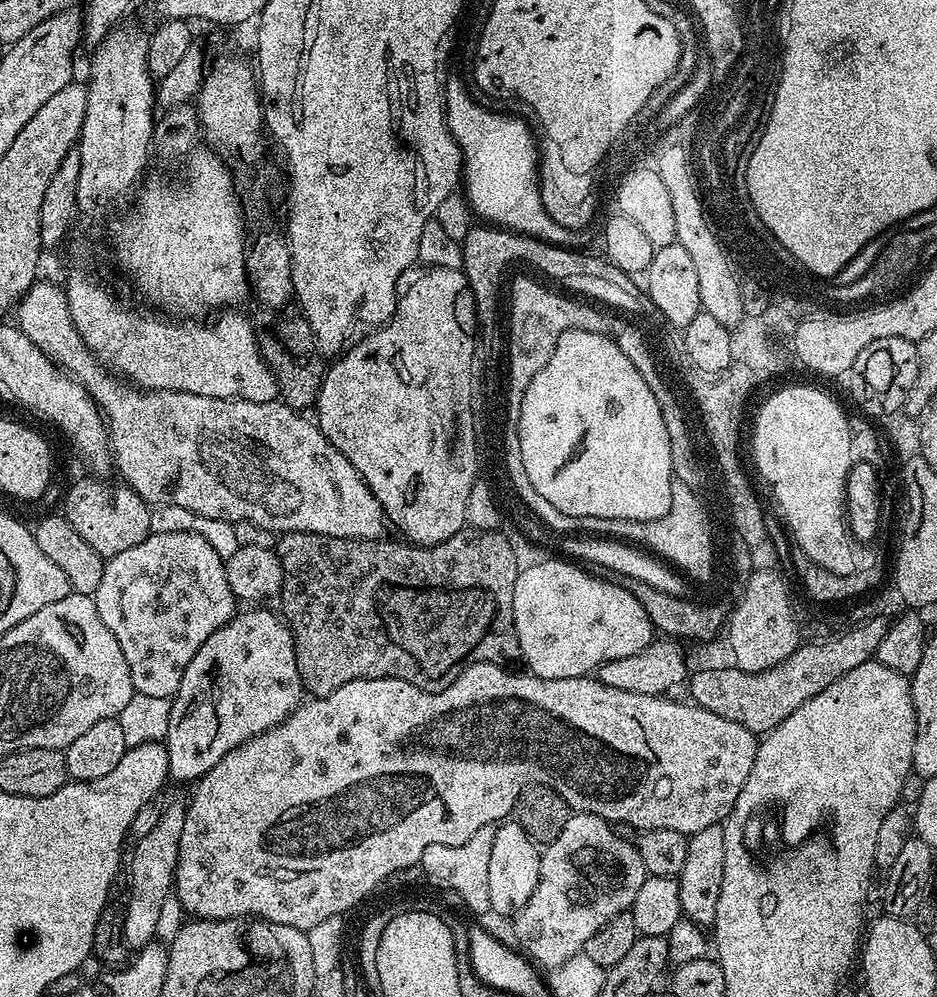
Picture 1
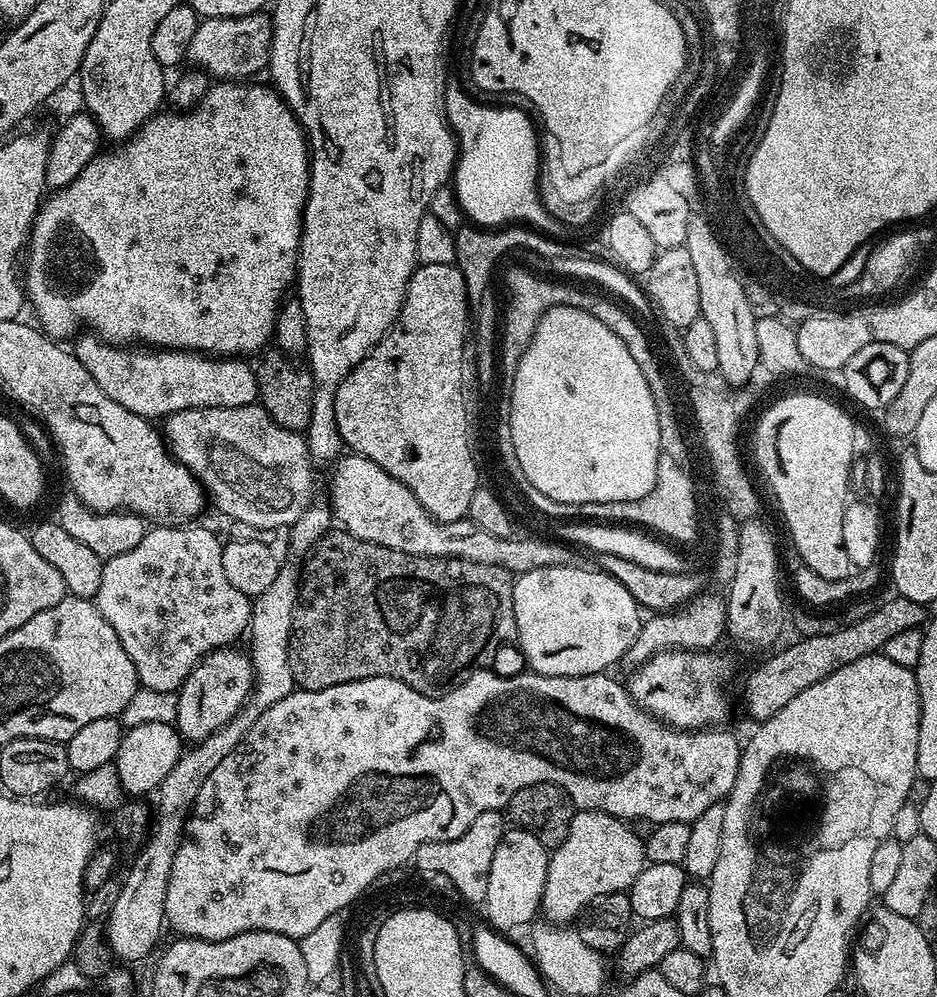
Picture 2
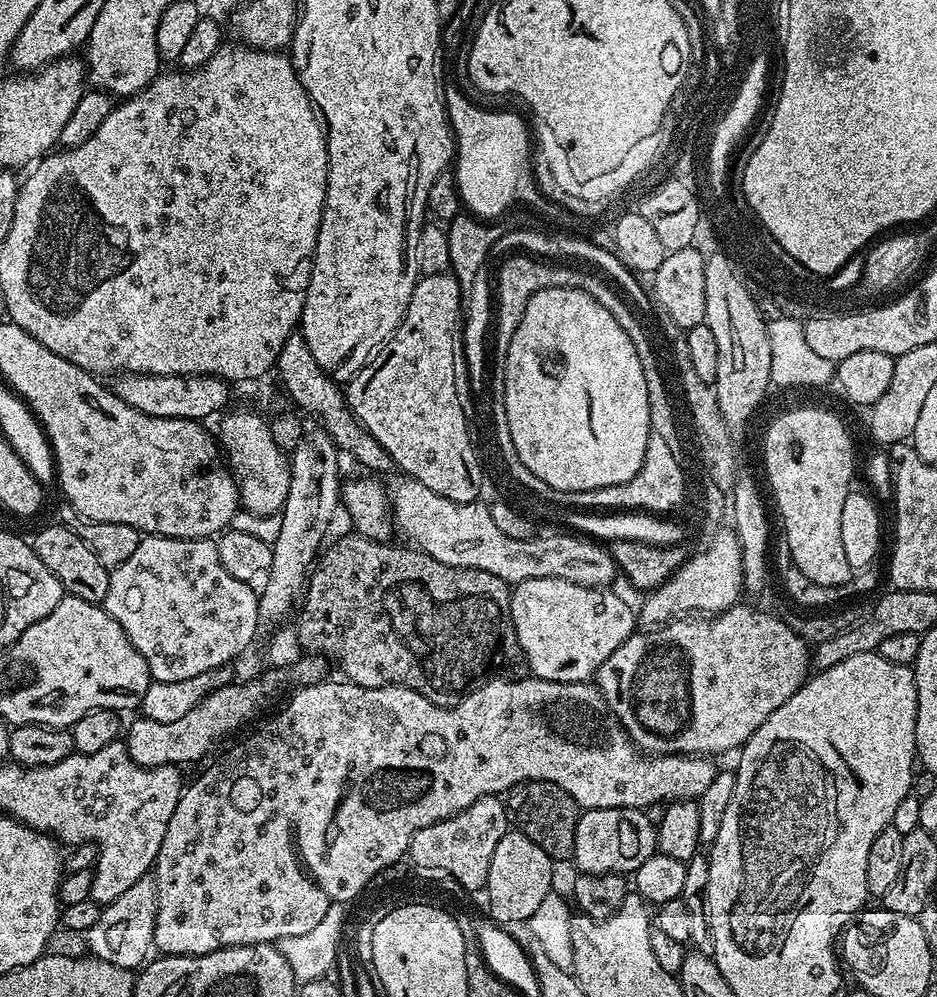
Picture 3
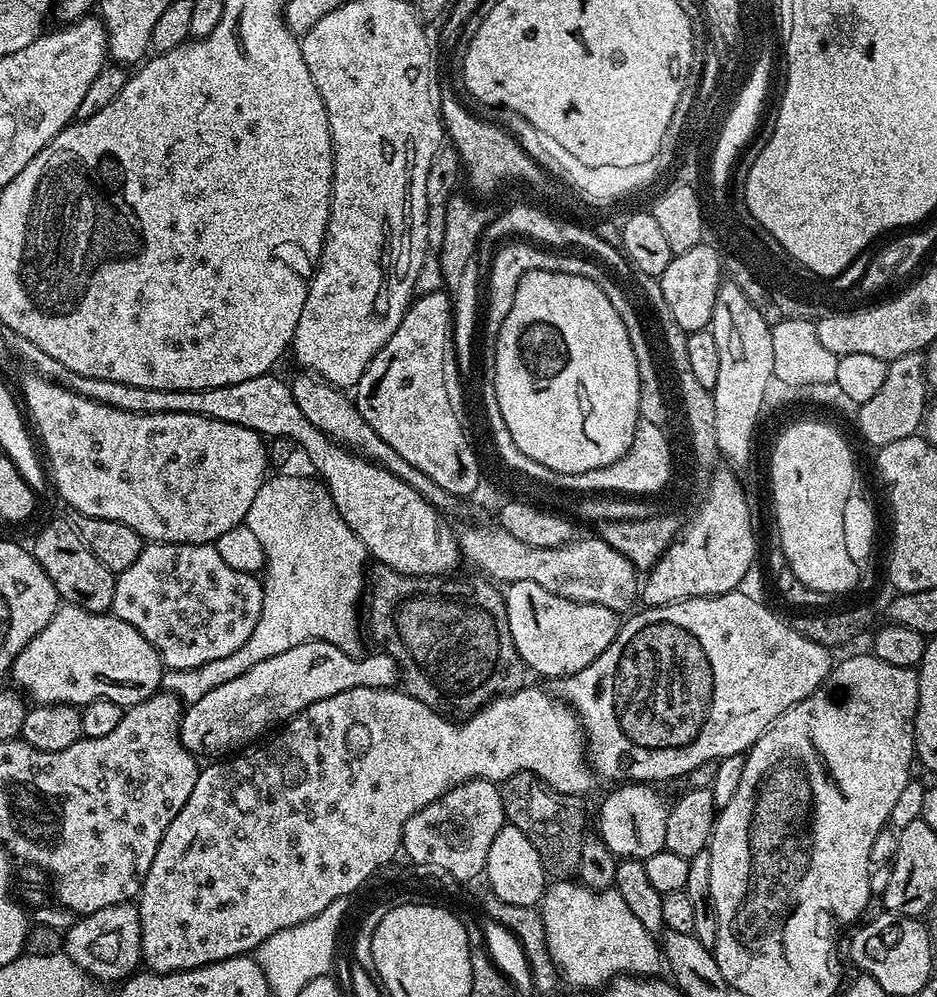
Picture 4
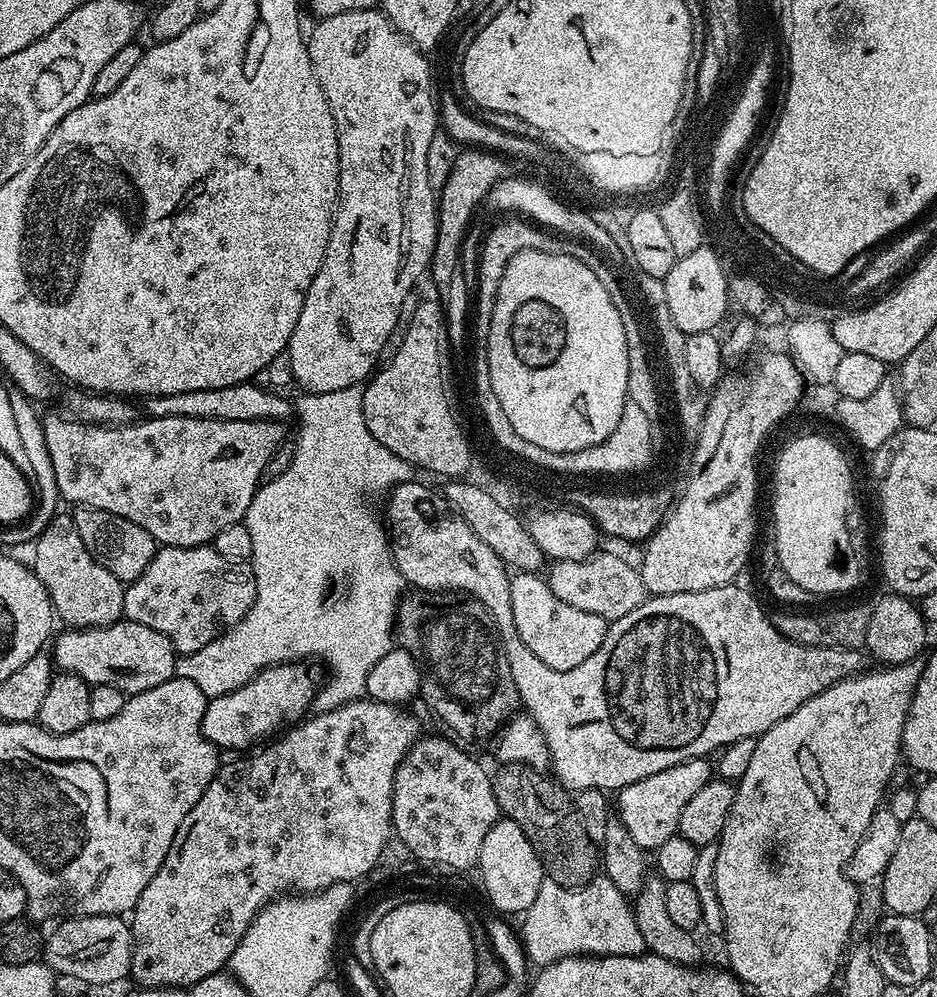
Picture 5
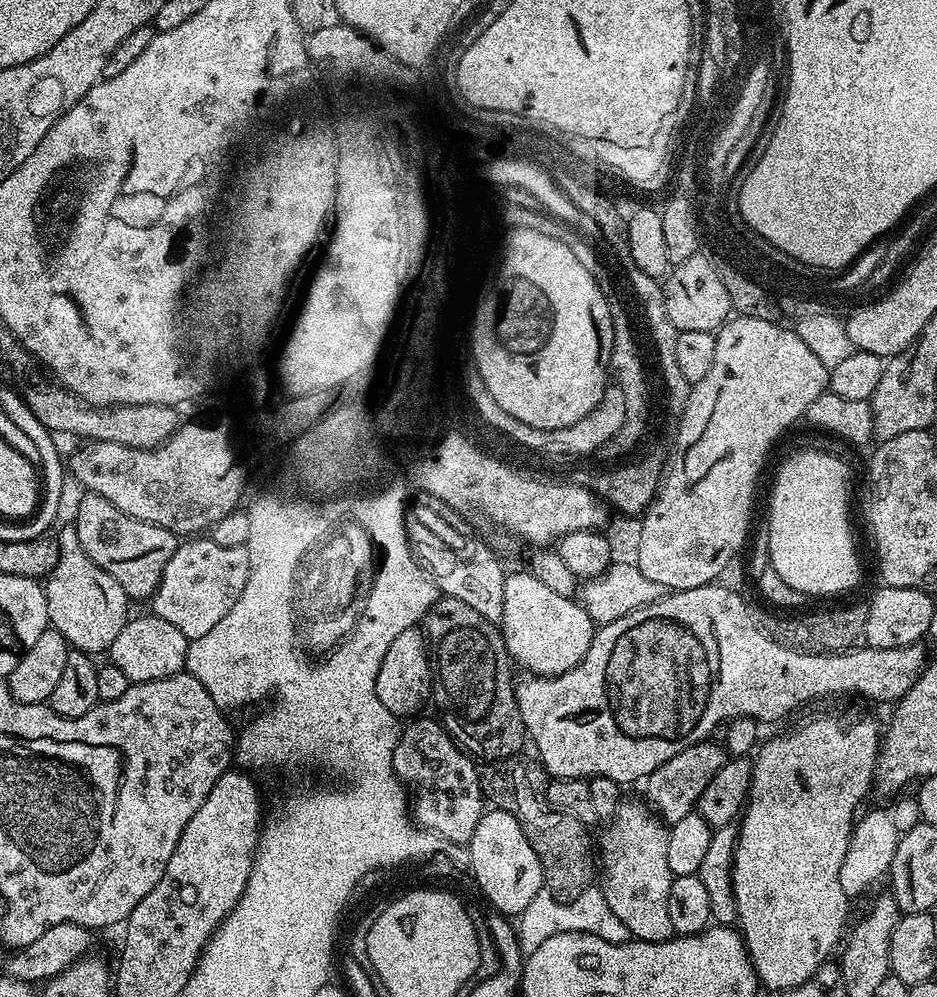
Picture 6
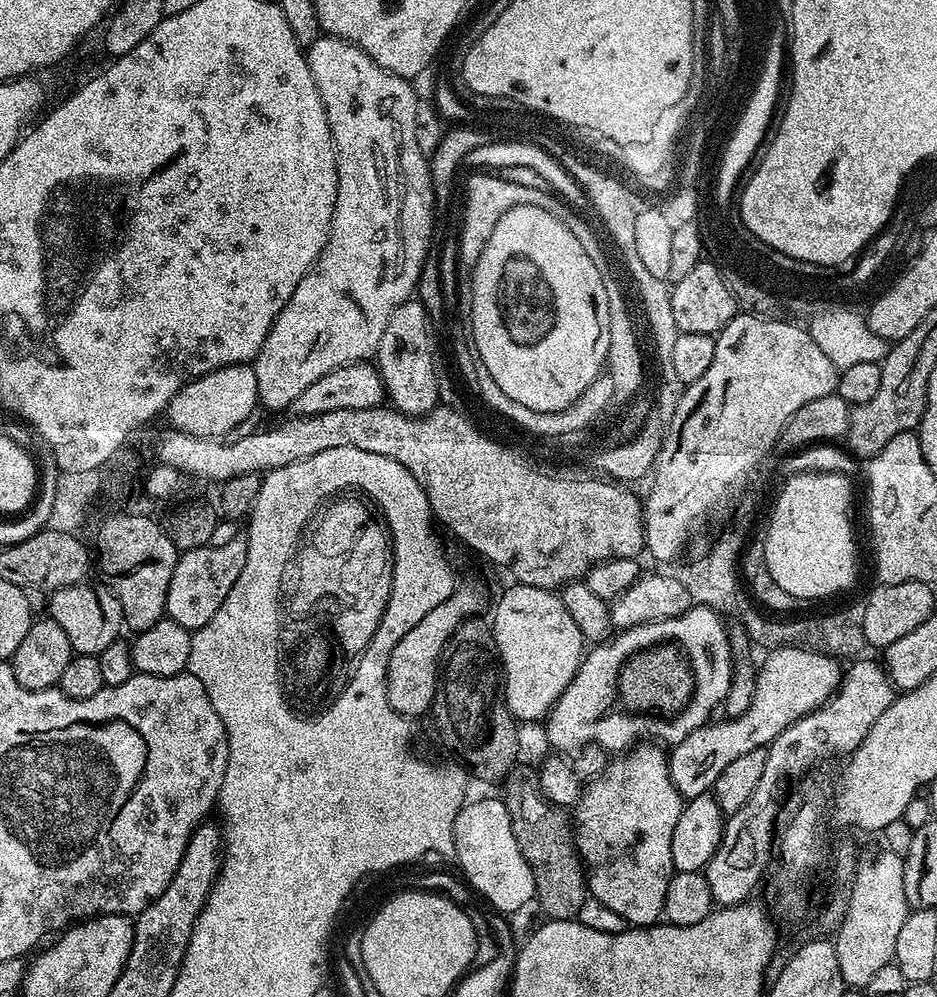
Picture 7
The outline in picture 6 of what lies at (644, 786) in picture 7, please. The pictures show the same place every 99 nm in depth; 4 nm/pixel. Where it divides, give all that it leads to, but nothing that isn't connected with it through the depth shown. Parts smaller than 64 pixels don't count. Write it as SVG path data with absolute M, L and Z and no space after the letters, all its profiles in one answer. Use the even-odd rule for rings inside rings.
M632 800L616 812L612 825L598 840L598 856L602 861L602 887L606 906L618 914L629 937L646 942L672 939L668 899L672 885L672 871L666 866L668 828L643 803Z

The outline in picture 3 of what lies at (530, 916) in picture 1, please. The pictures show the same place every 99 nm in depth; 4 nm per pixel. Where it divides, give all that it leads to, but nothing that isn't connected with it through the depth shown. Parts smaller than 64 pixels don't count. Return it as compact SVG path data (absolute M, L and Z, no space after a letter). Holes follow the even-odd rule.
M586 808L583 809L574 830L574 850L571 859L576 860L579 871L593 876L606 872L635 873L646 858L657 855L657 825L647 811L638 808Z

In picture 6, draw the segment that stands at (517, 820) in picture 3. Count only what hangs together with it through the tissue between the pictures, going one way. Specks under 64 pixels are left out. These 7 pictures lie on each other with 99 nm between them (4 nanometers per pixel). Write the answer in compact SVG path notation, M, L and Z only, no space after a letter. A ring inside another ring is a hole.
M517 754L485 763L480 773L480 789L492 808L512 812L514 818L518 818L518 826L522 826L530 846L534 846L534 854L538 854L538 862L544 871L544 888L559 899L573 900L582 890L593 887L592 875L598 872L594 840L588 837L589 829L578 822L578 818L570 818L570 814L550 806L550 777L539 759L531 759Z

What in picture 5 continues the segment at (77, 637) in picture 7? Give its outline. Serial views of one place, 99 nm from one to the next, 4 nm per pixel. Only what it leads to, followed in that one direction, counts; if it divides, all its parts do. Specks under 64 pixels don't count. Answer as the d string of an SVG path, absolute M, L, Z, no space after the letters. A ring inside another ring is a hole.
M57 514L34 541L30 567L46 590L53 613L69 629L105 628L124 615L125 585L86 550L71 515Z

